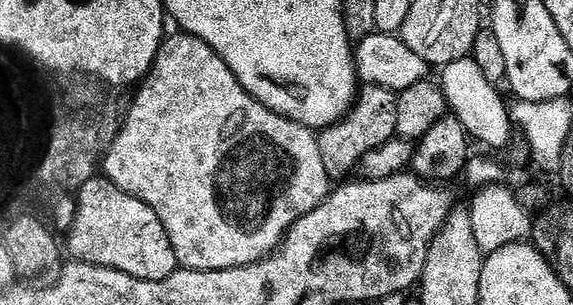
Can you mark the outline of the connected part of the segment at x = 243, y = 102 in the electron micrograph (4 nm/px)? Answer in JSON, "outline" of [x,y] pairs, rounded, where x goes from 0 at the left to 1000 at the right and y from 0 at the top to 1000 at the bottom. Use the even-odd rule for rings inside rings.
{"outline":[[[323,108],[309,111],[304,118],[298,111],[284,138],[281,161],[276,167],[276,184],[269,190],[269,213],[262,226],[262,243],[246,266],[239,289],[243,292],[241,315],[236,318],[227,367],[223,361],[218,367],[216,400],[211,407],[197,469],[192,472],[192,492],[183,498],[182,574],[216,633],[251,659],[276,702],[293,777],[300,790],[300,816],[311,846],[312,879],[328,889],[382,889],[384,882],[431,875],[442,862],[452,862],[459,849],[469,849],[473,833],[492,807],[499,767],[538,698],[550,692],[571,652],[572,633],[558,626],[558,633],[551,633],[551,652],[548,652],[548,639],[531,646],[534,652],[531,679],[524,672],[520,685],[517,679],[503,685],[503,698],[499,698],[499,685],[492,685],[492,698],[489,698],[489,718],[492,718],[489,764],[485,770],[461,770],[461,738],[468,731],[471,705],[478,698],[482,666],[489,659],[489,679],[503,672],[503,633],[510,626],[510,607],[520,587],[520,528],[506,495],[520,495],[520,521],[534,521],[534,456],[527,456],[527,413],[520,403],[508,403],[503,390],[494,390],[478,364],[469,364],[461,341],[449,338],[419,279],[419,266],[408,249],[405,226],[398,226],[398,213],[391,197],[354,128],[344,128],[339,115]]]}

